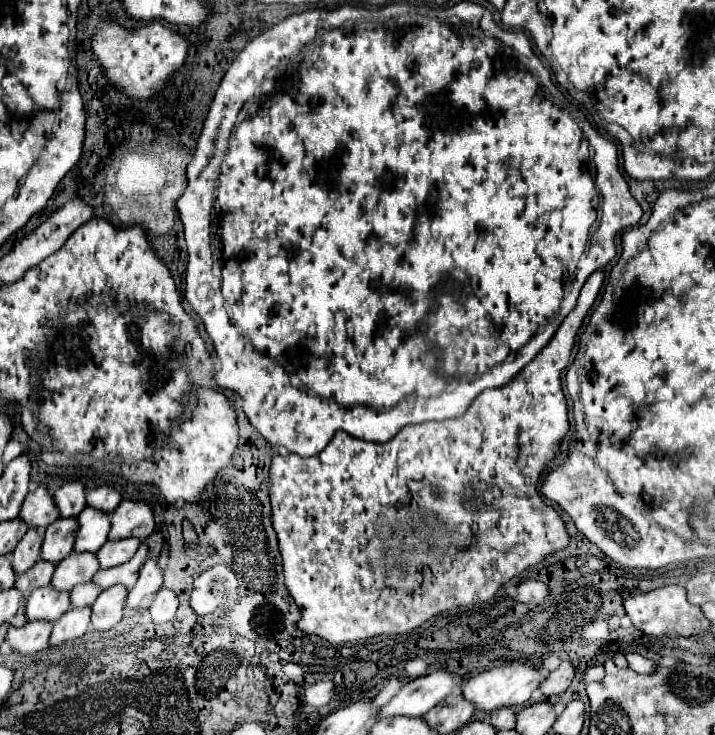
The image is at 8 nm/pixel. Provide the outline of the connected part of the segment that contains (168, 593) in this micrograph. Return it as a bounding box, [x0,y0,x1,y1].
[151,589,179,623]

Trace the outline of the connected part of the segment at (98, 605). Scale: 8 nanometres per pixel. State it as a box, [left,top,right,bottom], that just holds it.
[91,585,129,631]

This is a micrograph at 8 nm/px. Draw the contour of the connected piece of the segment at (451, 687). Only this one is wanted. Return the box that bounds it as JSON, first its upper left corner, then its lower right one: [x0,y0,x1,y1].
[381,671,469,717]

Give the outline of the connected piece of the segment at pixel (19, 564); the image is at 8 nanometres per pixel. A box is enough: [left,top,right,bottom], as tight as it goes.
[11,529,41,575]

